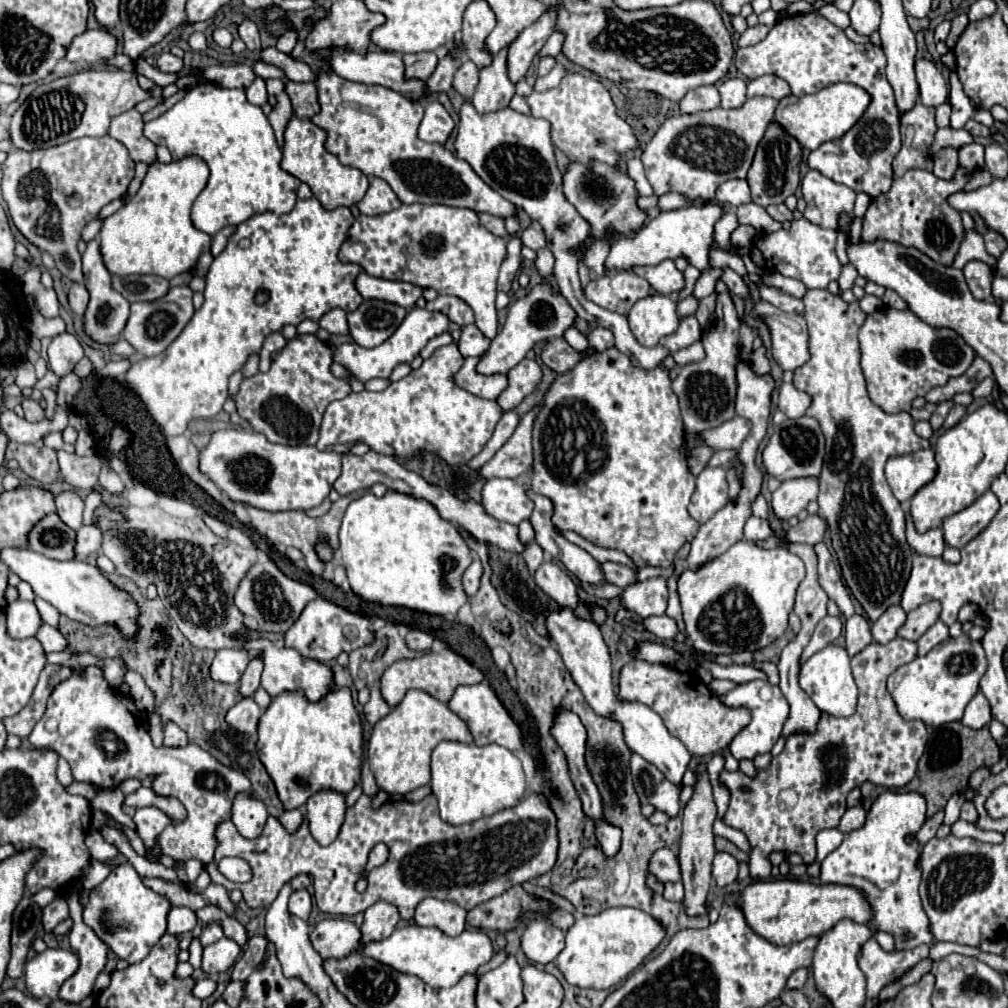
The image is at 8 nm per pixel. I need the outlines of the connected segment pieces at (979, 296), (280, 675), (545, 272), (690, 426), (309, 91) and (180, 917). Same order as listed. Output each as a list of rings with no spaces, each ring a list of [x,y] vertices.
[[[970,260],[964,268],[964,278],[968,280],[968,288],[976,300],[990,300],[990,284],[994,280],[994,270],[980,260]]]
[[[256,632],[248,634],[248,640],[246,640],[244,648],[246,650],[260,650],[258,656],[264,660],[264,672],[262,672],[262,684],[260,686],[272,698],[280,696],[282,692],[298,692],[298,690],[302,690],[310,702],[320,702],[334,688],[334,672],[332,672],[332,668],[328,668],[322,662],[302,658],[292,648],[276,648],[272,642],[268,642],[266,638],[260,638]]]
[[[550,248],[538,250],[538,258],[534,260],[534,266],[536,266],[538,274],[542,276],[544,282],[548,282],[548,284],[552,284],[552,288],[556,288],[556,294],[560,294],[560,288],[556,286],[556,278],[552,276],[552,264],[554,264],[554,260],[552,260]]]
[[[718,278],[716,282],[716,316],[718,322],[702,338],[706,358],[680,368],[678,378],[672,382],[672,390],[678,394],[680,412],[686,430],[708,430],[722,422],[734,418],[734,398],[736,398],[736,362],[738,362],[738,328],[740,320],[736,316],[736,306],[728,292],[728,286]]]
[[[286,80],[286,94],[290,96],[294,114],[300,118],[314,116],[318,108],[318,90],[314,82],[294,82]]]
[[[172,906],[172,910],[168,912],[168,934],[182,936],[186,932],[192,932],[196,922],[198,922],[198,918],[190,908]]]

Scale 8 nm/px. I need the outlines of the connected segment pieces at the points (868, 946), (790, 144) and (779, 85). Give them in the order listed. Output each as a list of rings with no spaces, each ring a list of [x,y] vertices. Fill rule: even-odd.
[[[868,940],[862,946],[862,956],[860,956],[860,970],[866,976],[866,998],[878,998],[880,990],[900,978],[908,968],[916,966],[920,960],[928,956],[928,946],[916,946],[914,950],[906,952],[886,952],[880,948],[876,940]]]
[[[770,124],[762,142],[758,144],[754,162],[746,176],[752,190],[752,202],[766,208],[772,204],[782,204],[788,196],[792,196],[800,184],[800,158],[802,158],[800,144],[778,124]]]
[[[760,76],[756,80],[750,80],[748,92],[746,92],[748,98],[770,96],[770,98],[776,98],[776,100],[782,100],[788,94],[790,94],[790,86],[778,76]]]

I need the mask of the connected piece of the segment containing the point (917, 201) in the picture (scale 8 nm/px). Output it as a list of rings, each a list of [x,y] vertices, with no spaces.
[[[958,168],[954,180],[936,178],[926,170],[908,170],[902,178],[896,178],[886,194],[872,200],[862,222],[862,240],[888,240],[902,246],[914,246],[938,264],[950,266],[964,238],[964,226],[958,210],[948,204],[948,196],[960,192],[968,182],[970,172]]]

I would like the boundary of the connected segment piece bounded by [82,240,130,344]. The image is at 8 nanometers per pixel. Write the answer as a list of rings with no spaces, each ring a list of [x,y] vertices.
[[[98,240],[88,242],[88,248],[82,254],[82,270],[84,270],[84,278],[86,278],[84,286],[90,290],[90,304],[88,304],[86,318],[84,318],[84,330],[94,340],[98,340],[102,344],[112,344],[120,338],[120,332],[126,326],[126,320],[128,320],[128,314],[130,314],[130,310],[128,310],[130,302],[126,298],[122,298],[122,294],[116,294],[110,288],[110,272],[104,266]]]

